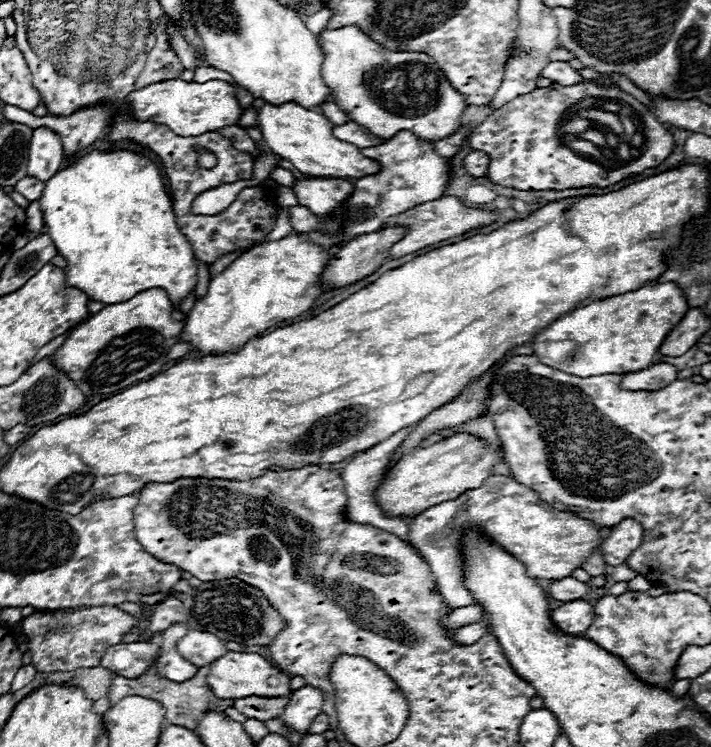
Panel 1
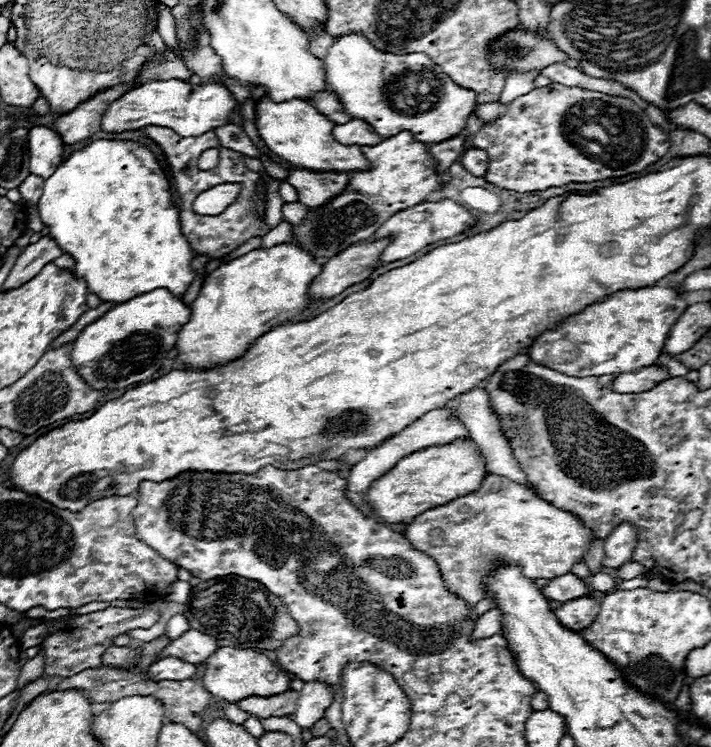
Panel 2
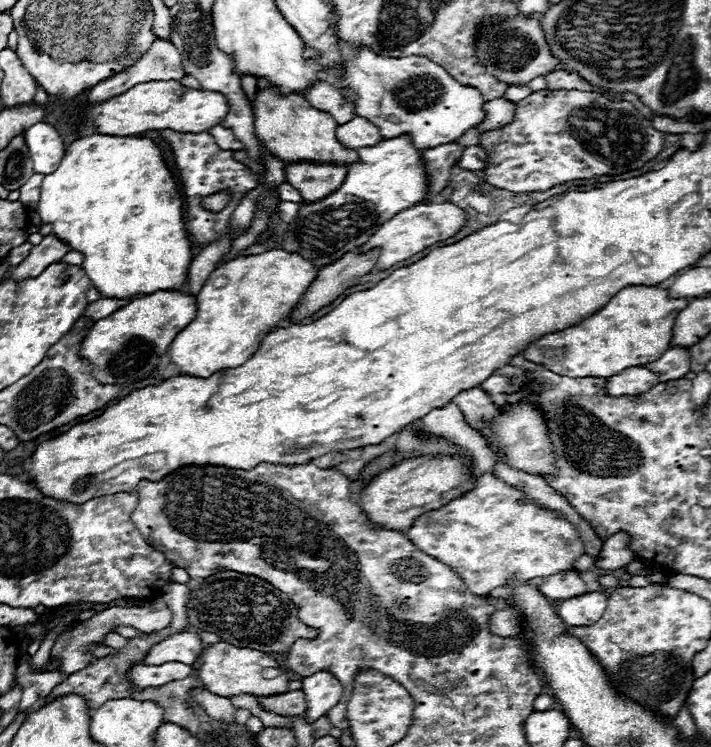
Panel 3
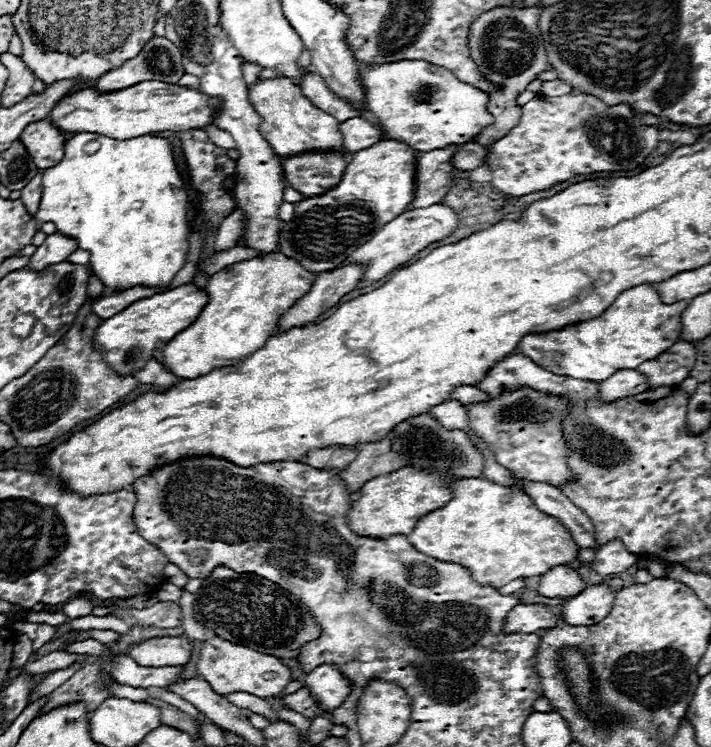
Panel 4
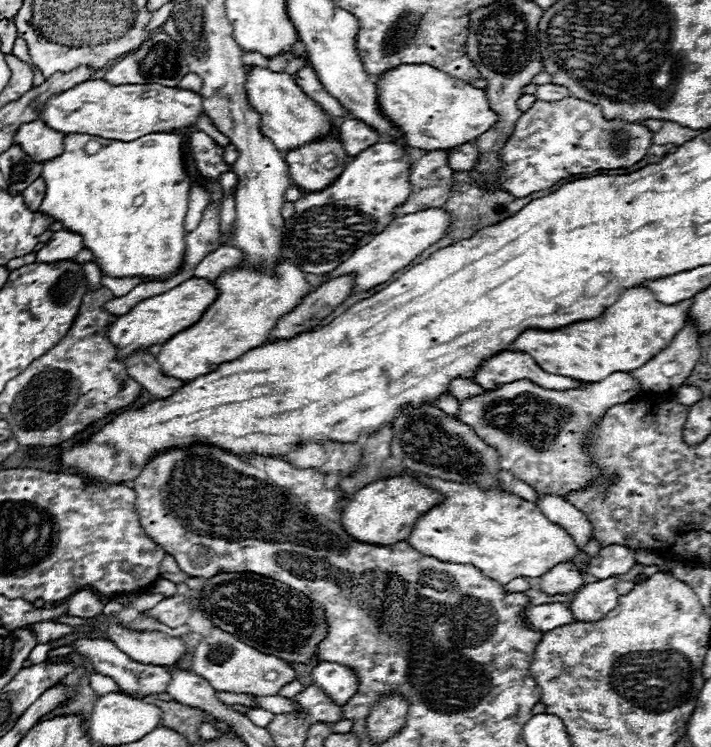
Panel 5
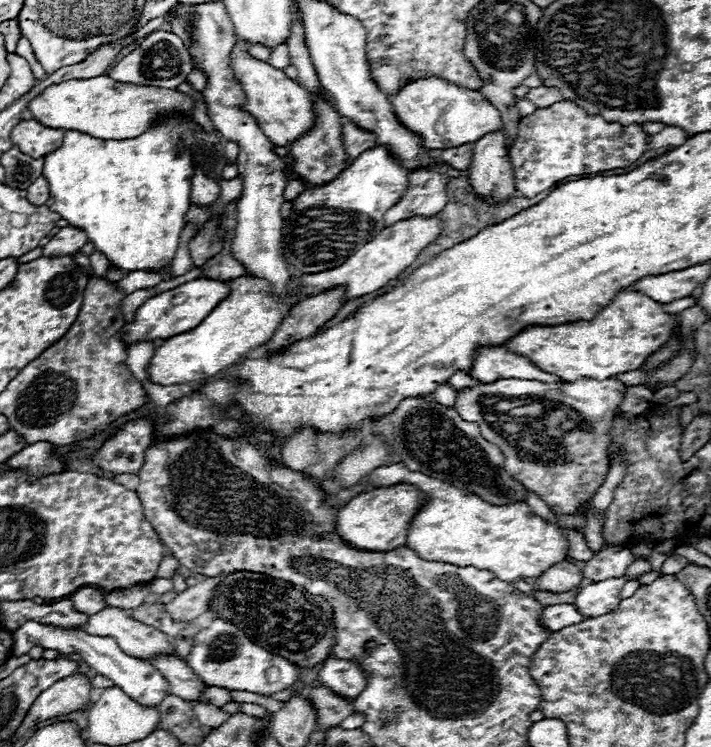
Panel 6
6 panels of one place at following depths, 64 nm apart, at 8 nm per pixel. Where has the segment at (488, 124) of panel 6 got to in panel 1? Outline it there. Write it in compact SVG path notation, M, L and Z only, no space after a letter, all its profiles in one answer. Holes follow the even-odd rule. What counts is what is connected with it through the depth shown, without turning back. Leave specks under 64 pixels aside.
M356 26L326 28L320 34L320 44L326 50L322 76L334 90L334 102L372 134L392 138L400 130L410 130L418 138L436 142L460 126L466 108L464 96L450 86L430 56L420 52L392 52Z

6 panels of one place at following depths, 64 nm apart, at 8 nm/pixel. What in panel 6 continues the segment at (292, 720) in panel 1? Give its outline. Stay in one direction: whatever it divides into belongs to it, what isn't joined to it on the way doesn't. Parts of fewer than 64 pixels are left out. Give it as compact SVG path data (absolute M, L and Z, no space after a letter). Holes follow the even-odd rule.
M328 658L322 664L318 678L326 688L332 688L332 692L338 696L348 696L348 700L356 698L366 688L366 676L362 674L360 666L348 660Z

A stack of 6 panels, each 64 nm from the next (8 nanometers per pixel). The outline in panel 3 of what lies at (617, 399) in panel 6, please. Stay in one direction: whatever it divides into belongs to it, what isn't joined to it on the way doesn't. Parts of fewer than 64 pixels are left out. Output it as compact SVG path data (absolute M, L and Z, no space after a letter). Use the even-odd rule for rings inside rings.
M634 366L626 368L616 376L608 378L606 392L610 396L626 396L626 394L642 394L648 388L656 386L660 382L660 374L644 368L644 366ZM520 404L516 408L512 408L508 414L498 414L496 422L494 422L494 428L496 428L496 440L498 444L504 446L504 452L508 454L508 460L514 468L518 470L524 470L528 474L538 474L538 472L554 472L554 466L552 466L552 450L550 450L550 444L548 444L548 436L546 436L546 426L544 426L544 420L542 420L542 414L538 414L532 404Z

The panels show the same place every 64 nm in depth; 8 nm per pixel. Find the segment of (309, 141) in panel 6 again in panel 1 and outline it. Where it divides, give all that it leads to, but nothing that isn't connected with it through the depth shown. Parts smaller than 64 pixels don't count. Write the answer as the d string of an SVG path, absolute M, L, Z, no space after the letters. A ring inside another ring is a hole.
M304 178L296 180L294 192L298 204L304 204L314 216L328 216L354 192L354 182L346 178Z

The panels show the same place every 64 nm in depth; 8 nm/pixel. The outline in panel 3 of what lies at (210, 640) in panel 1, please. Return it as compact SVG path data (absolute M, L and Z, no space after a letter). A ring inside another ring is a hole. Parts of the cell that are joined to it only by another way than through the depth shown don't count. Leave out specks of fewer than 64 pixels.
M182 632L166 638L164 642L152 646L148 652L144 664L164 664L164 662L184 662L184 664L194 664L204 652L208 644L202 642L202 638L194 632Z

